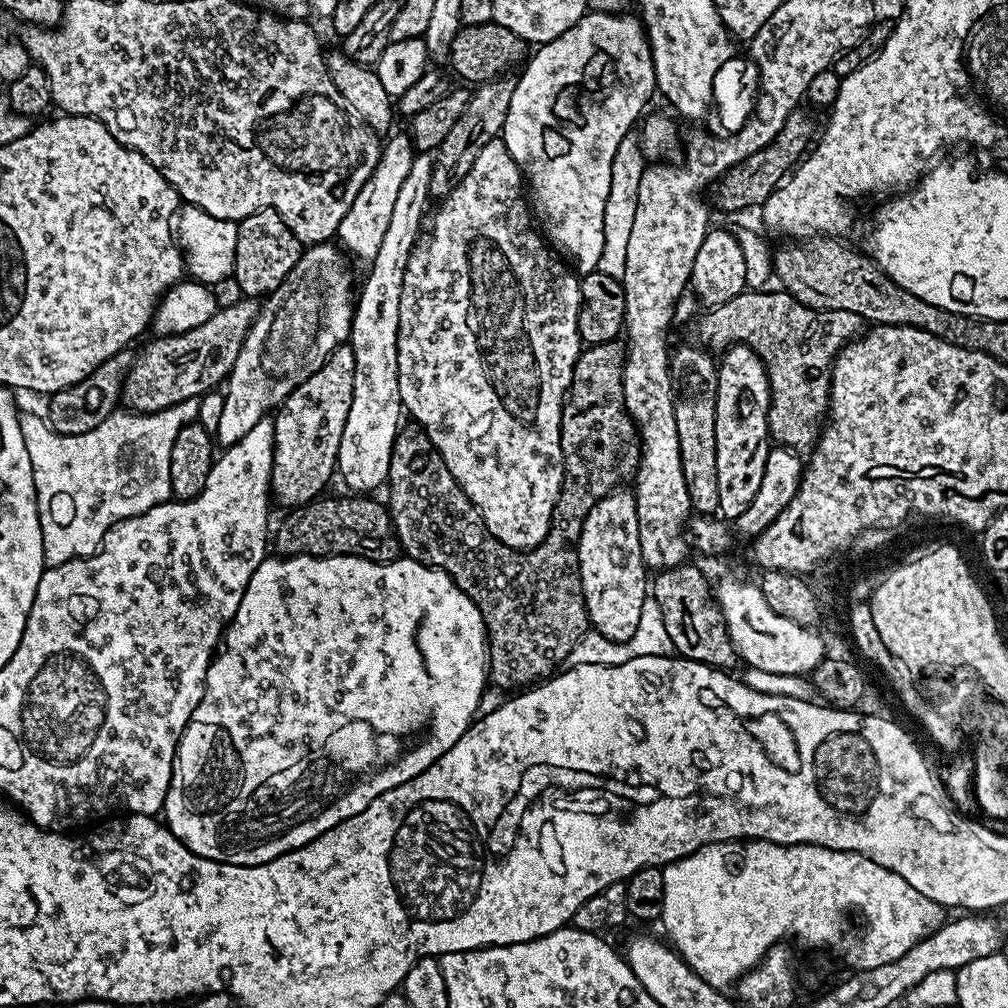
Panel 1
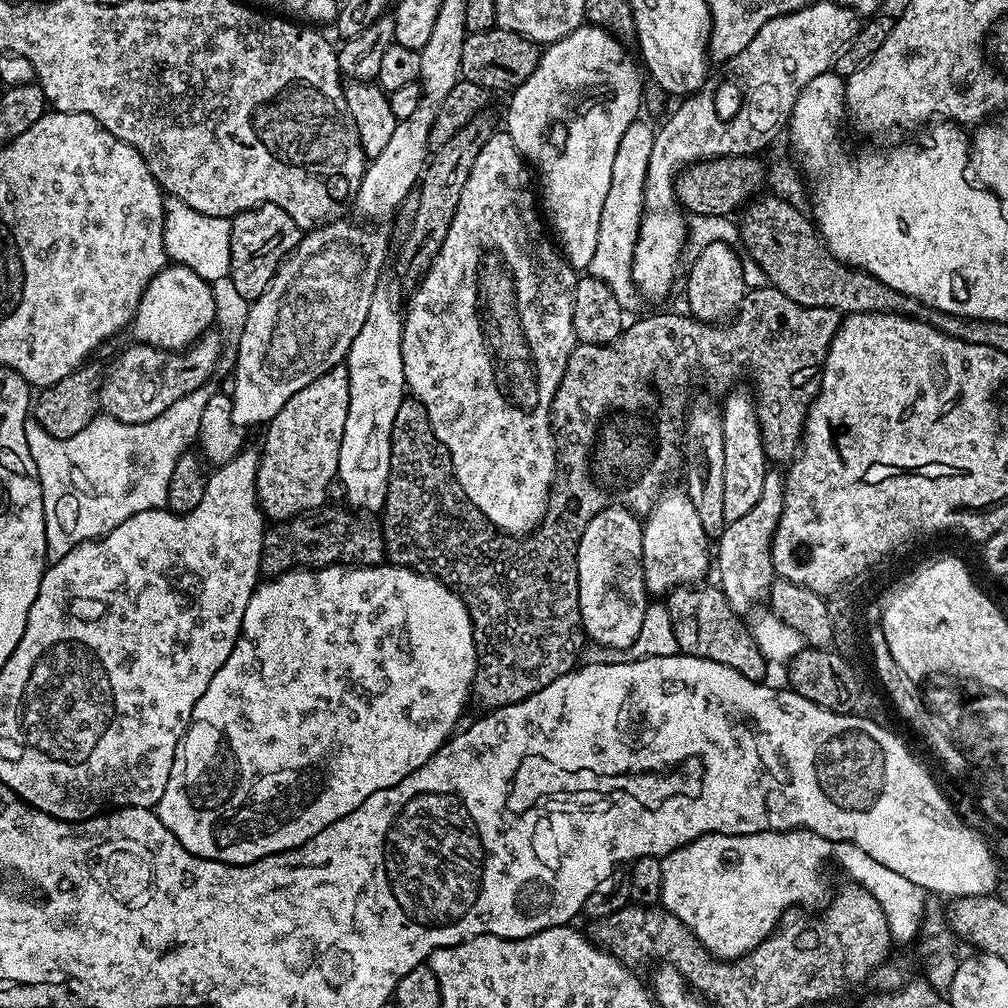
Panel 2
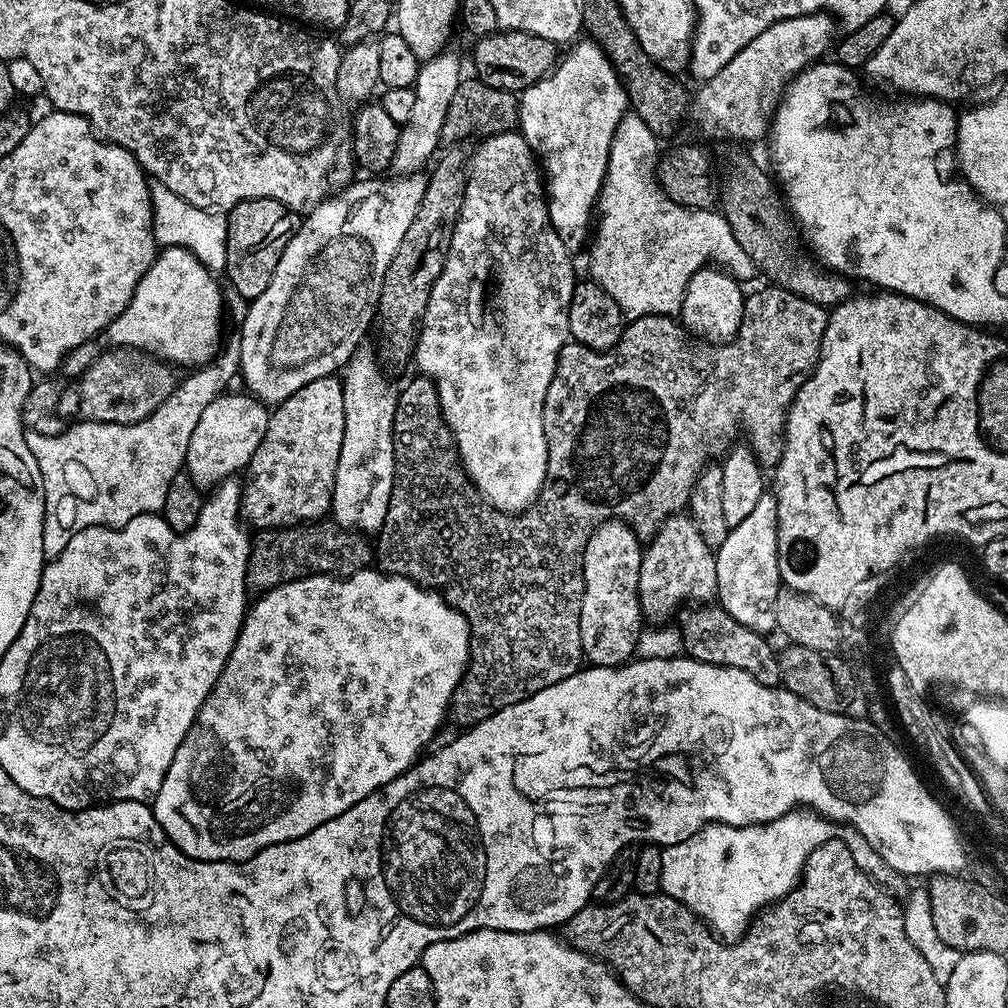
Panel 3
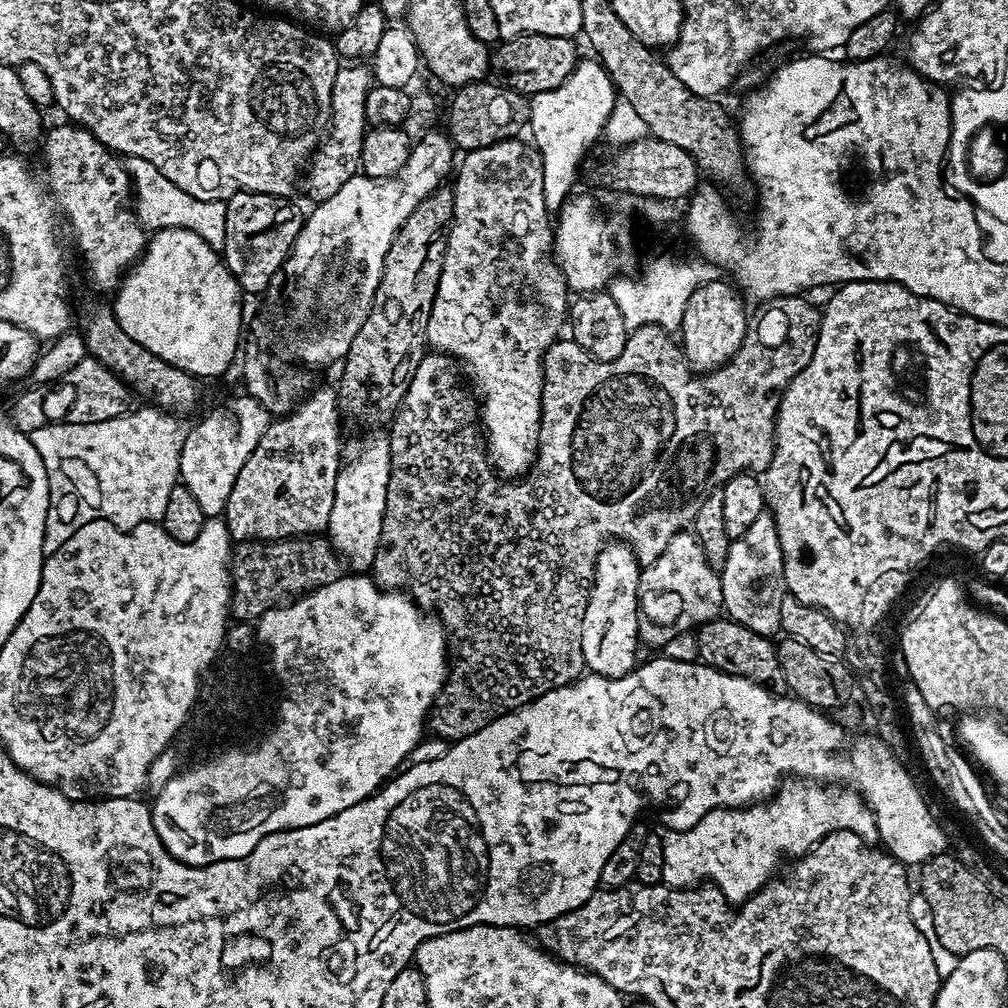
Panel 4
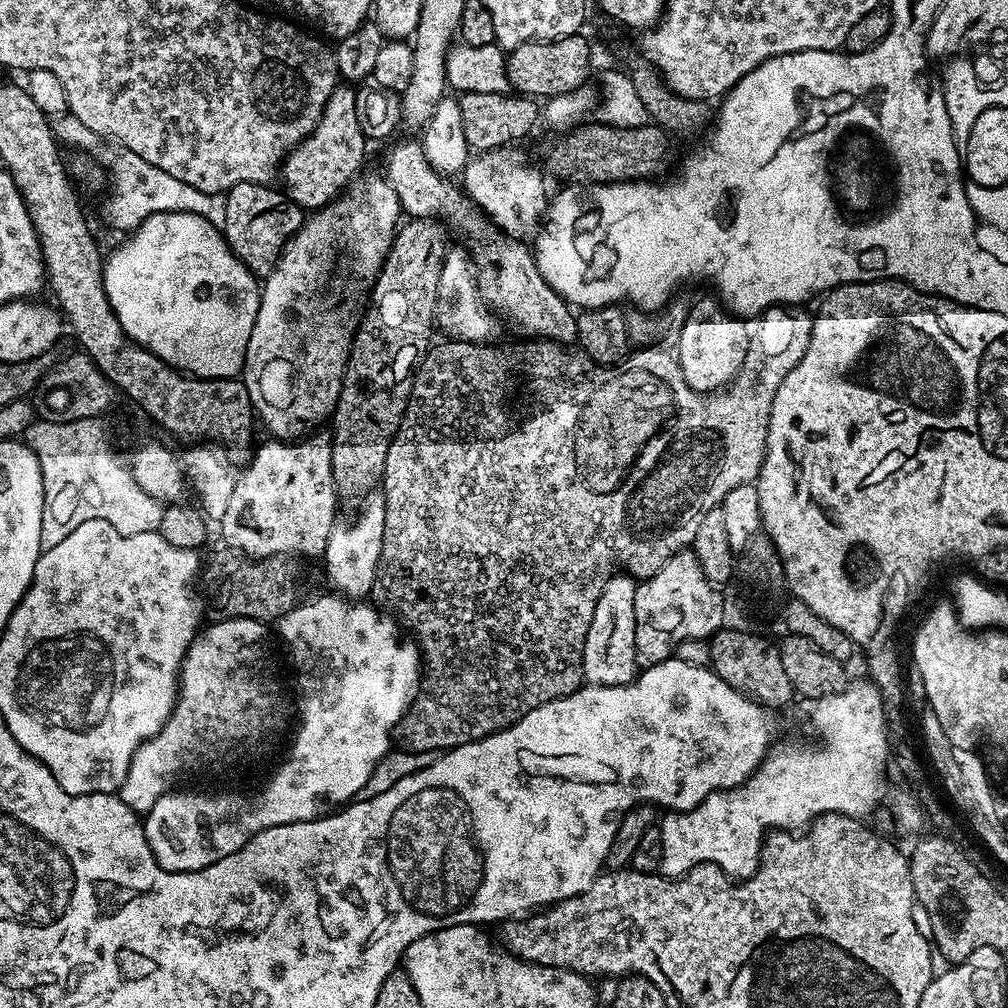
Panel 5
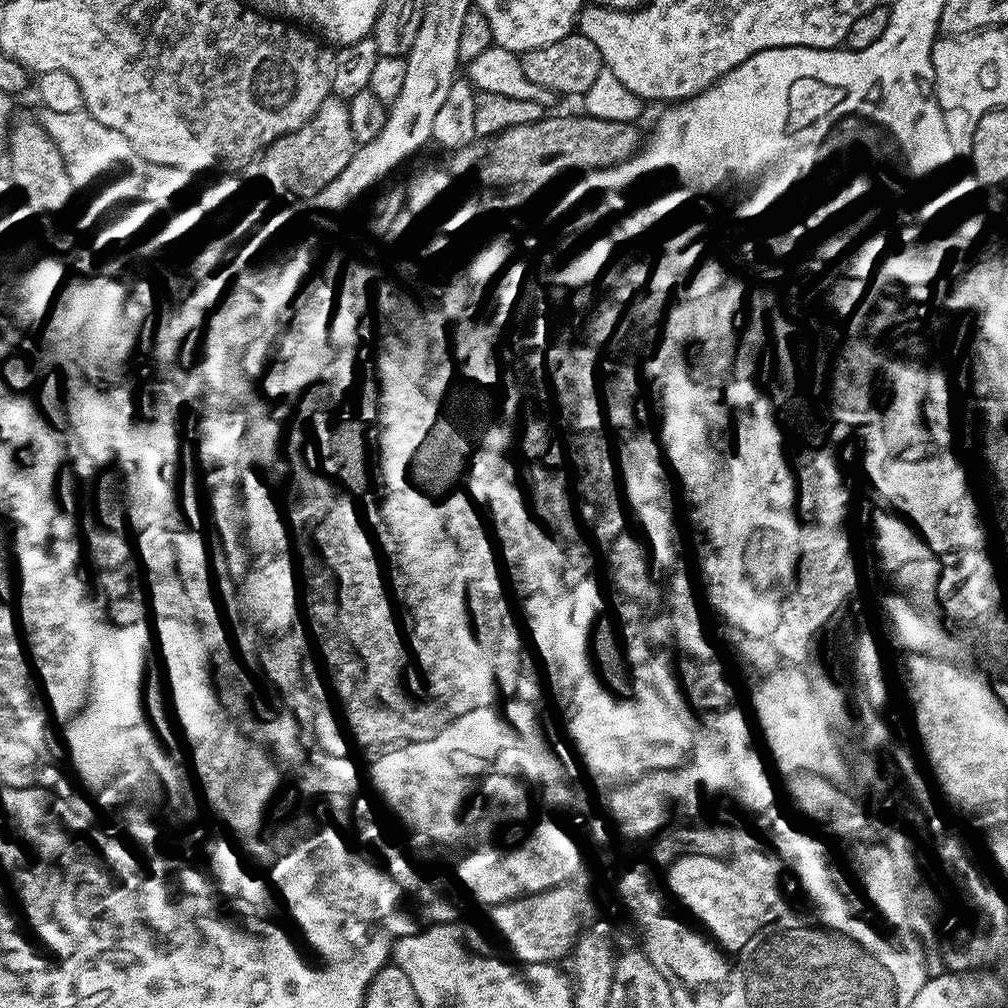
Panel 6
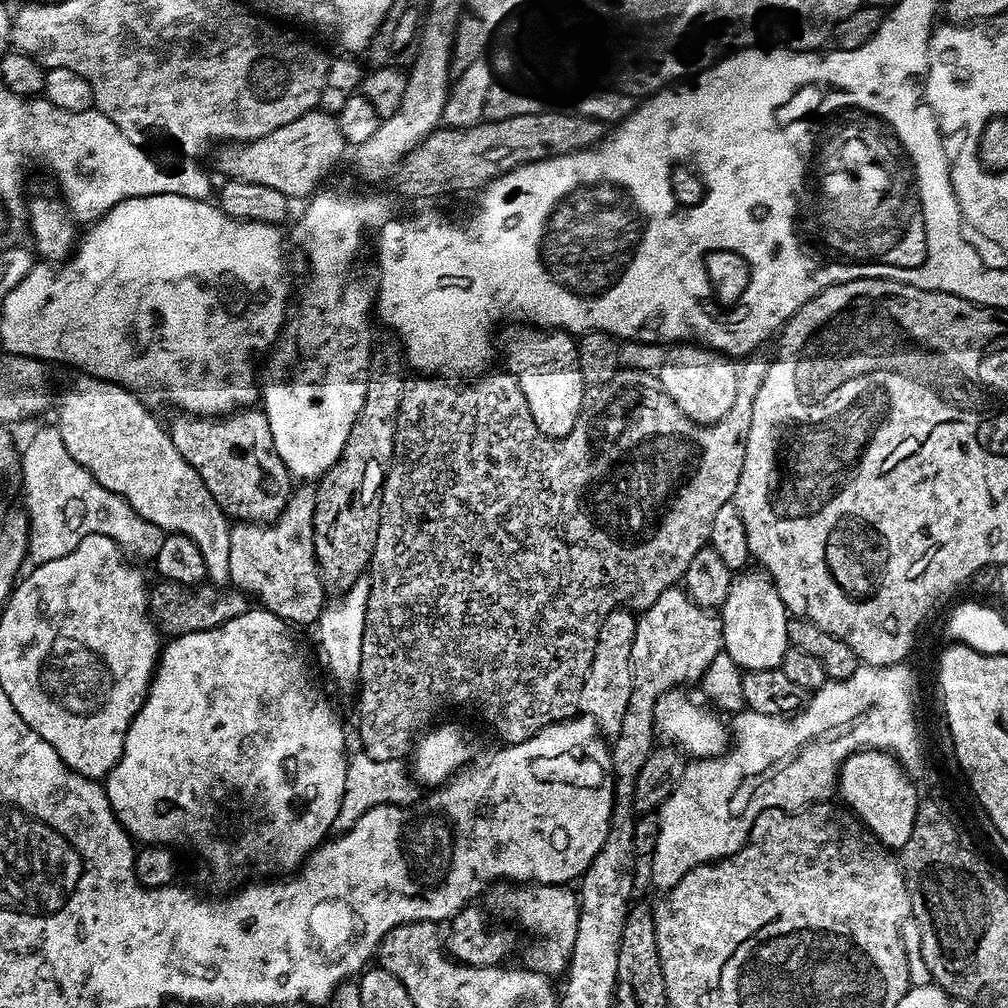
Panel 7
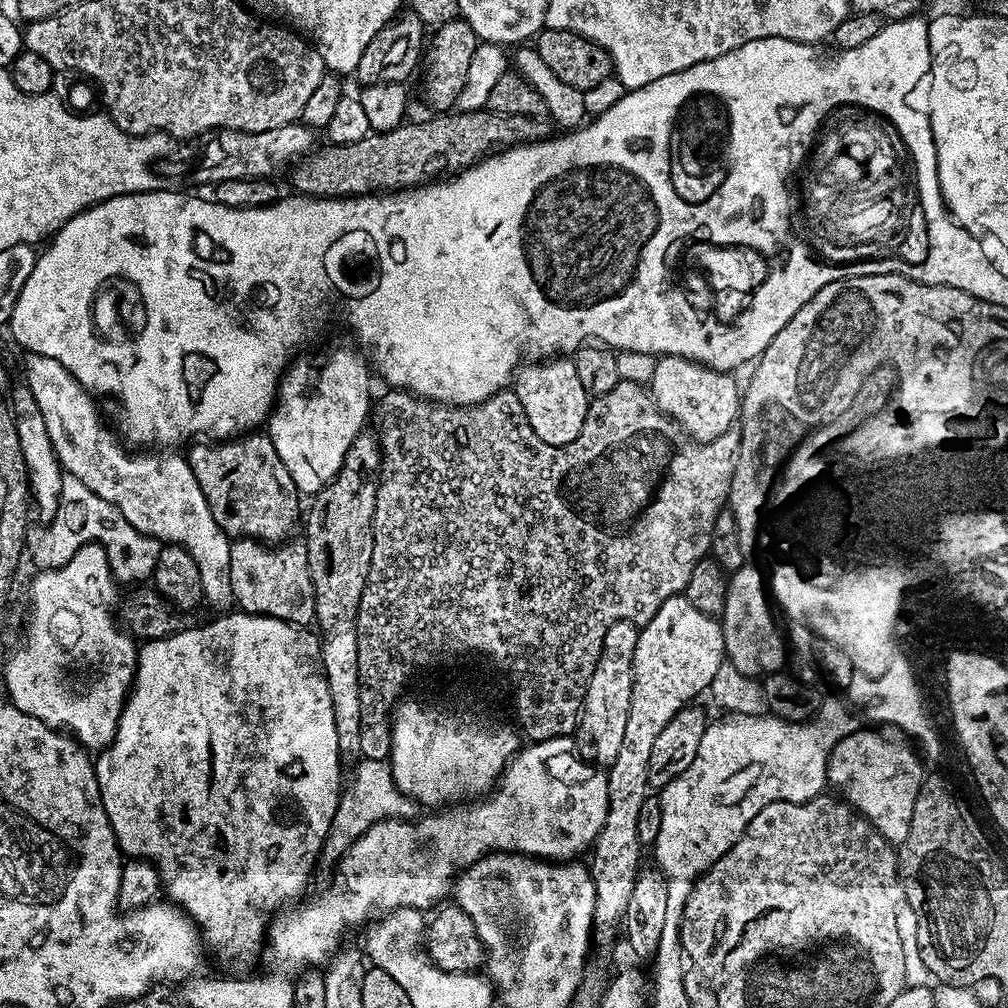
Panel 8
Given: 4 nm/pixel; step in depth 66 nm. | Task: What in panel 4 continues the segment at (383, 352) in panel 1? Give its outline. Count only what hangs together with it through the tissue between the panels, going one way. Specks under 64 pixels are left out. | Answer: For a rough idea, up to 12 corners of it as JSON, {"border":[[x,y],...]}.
{"border":[[384,430],[343,445],[326,529],[356,574],[378,554],[392,469]]}

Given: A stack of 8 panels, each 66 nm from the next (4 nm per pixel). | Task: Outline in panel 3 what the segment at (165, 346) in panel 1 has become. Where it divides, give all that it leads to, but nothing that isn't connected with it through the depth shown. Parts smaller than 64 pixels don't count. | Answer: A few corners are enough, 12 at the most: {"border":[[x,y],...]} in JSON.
{"border":[[106,352],[79,379],[81,417],[125,428],[168,400],[170,364]]}

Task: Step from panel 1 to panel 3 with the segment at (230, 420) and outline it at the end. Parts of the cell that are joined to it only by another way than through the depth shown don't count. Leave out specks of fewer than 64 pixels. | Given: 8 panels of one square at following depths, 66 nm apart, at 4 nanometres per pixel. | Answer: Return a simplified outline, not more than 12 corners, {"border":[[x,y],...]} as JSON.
{"border":[[419,175],[299,221],[238,329],[278,405],[365,343]]}

